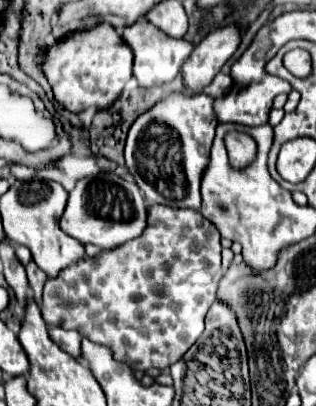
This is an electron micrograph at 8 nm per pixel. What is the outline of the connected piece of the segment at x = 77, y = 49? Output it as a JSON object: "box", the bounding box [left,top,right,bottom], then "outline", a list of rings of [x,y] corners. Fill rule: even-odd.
{"box":[40,23,132,113],"outline":[[[100,23],[92,29],[68,33],[60,43],[42,51],[40,71],[48,79],[54,99],[70,113],[80,113],[88,107],[106,111],[120,97],[124,85],[132,77],[132,51],[112,25]]]}

